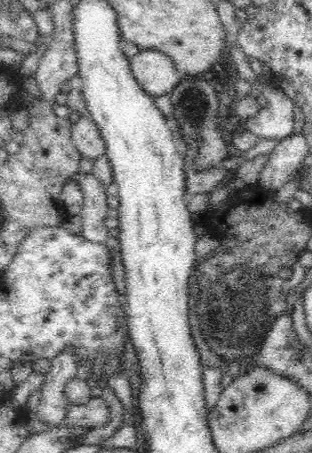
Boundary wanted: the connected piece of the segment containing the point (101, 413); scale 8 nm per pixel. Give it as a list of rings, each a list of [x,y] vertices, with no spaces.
[[[91,397],[87,404],[69,404],[64,423],[69,427],[95,429],[105,427],[111,418],[109,405],[101,397]]]

